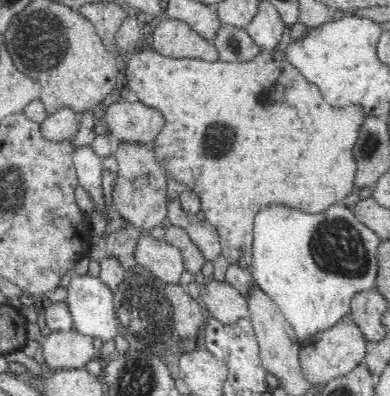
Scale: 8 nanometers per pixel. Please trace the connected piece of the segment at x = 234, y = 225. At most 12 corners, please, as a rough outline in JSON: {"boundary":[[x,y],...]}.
{"boundary":[[283,49],[128,53],[166,120],[151,144],[252,262],[271,204],[355,189],[362,106],[332,108]]}

